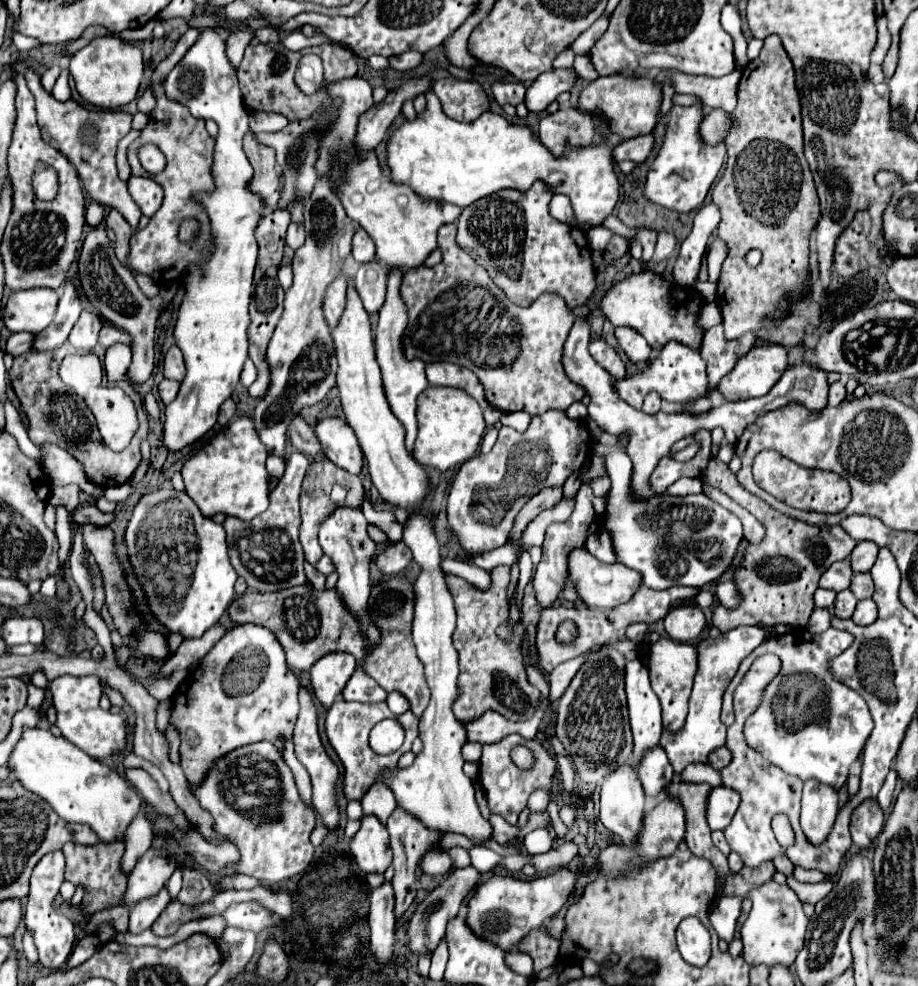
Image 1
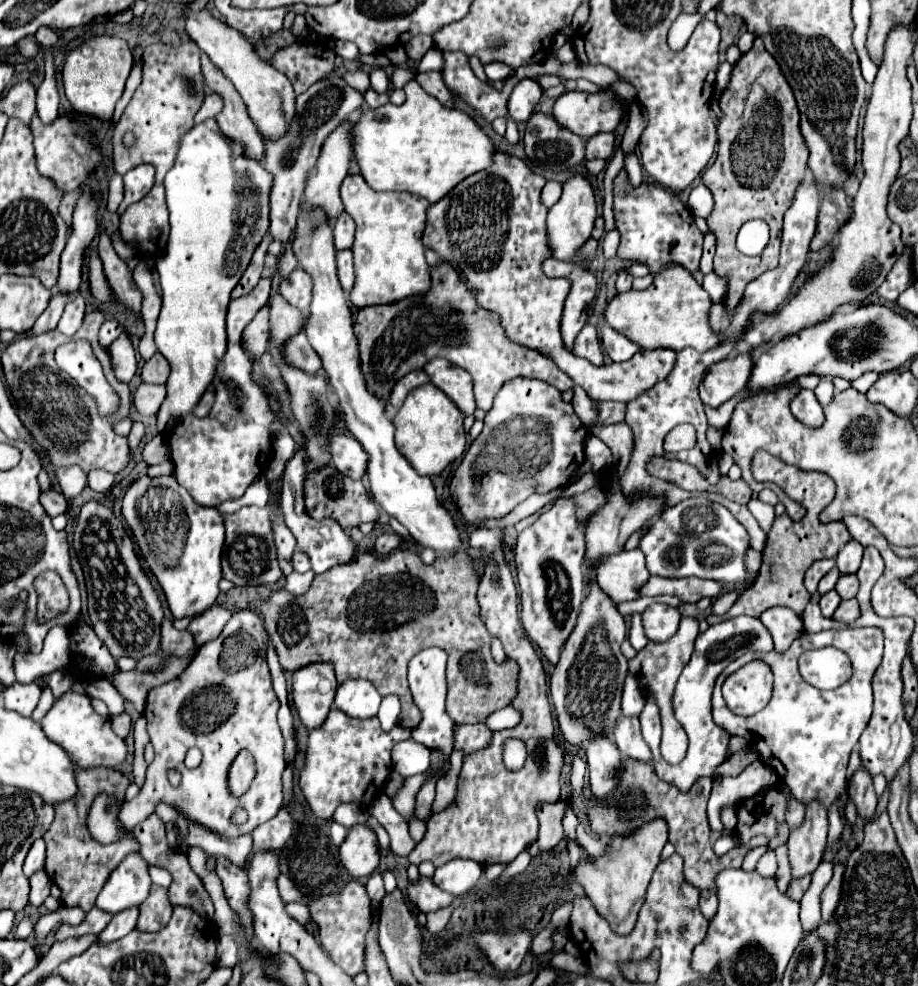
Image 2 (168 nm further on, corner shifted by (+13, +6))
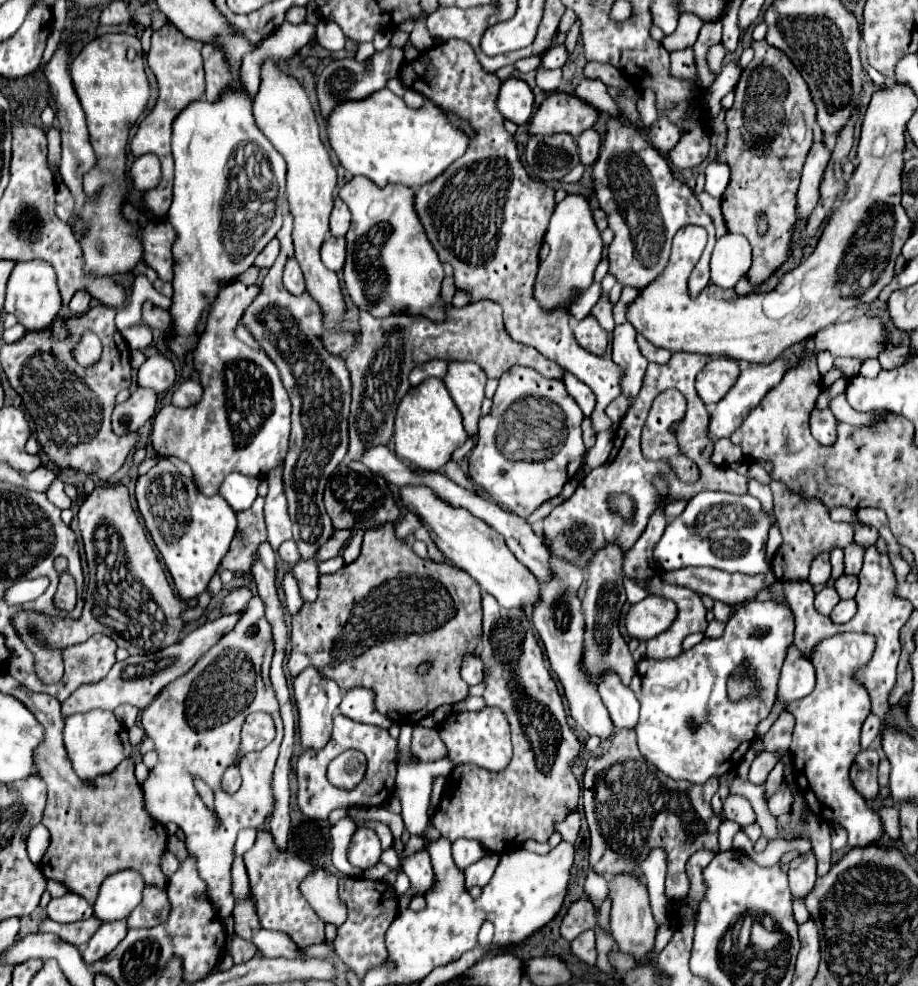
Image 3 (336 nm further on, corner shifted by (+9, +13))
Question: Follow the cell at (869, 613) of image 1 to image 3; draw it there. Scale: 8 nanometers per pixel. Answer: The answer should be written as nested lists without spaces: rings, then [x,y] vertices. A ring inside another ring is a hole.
[[[852,598],[852,600],[840,600],[840,602],[836,604],[836,608],[832,610],[830,618],[832,618],[832,622],[836,622],[836,624],[844,624],[844,622],[848,622],[854,614],[856,614],[856,600]]]

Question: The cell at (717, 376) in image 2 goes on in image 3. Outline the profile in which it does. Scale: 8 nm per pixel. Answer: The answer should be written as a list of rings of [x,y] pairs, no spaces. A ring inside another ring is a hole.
[[[728,356],[712,358],[696,376],[696,390],[704,404],[720,402],[740,376],[740,364]]]

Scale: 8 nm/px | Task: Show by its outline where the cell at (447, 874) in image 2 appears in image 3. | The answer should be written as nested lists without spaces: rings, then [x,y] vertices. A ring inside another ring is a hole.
[[[458,840],[452,844],[452,858],[460,870],[468,868],[470,864],[482,860],[486,856],[486,850],[482,850],[480,842],[466,842]]]

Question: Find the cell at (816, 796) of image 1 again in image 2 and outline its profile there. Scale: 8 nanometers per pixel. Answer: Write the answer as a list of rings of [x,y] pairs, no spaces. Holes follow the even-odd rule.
[[[818,801],[806,805],[804,823],[792,829],[788,837],[788,861],[794,879],[814,873],[824,855],[826,833],[828,833],[826,809]]]

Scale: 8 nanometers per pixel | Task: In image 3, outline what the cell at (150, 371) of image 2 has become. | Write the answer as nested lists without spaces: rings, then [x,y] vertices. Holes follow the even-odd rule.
[[[150,356],[138,370],[138,386],[154,388],[156,392],[164,392],[174,384],[176,372],[174,364],[166,356]]]

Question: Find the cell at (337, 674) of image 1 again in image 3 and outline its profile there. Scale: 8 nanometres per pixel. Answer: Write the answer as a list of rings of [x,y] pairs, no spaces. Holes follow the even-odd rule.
[[[308,666],[294,678],[294,698],[298,706],[298,720],[300,720],[300,744],[304,750],[306,748],[320,750],[320,746],[326,746],[326,742],[330,740],[332,718],[342,700],[342,690],[334,680],[322,676],[316,668]]]

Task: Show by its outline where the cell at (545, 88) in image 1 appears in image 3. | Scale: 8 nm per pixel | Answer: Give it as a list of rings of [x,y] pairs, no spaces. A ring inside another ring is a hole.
[[[508,78],[502,84],[496,106],[506,120],[512,120],[514,124],[526,124],[532,116],[532,104],[534,104],[534,94],[524,80]]]

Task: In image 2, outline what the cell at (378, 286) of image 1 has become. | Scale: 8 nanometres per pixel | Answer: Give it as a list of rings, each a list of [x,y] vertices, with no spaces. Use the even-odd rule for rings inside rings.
[[[342,249],[336,253],[336,267],[338,267],[338,281],[346,293],[352,291],[354,285],[354,263],[352,263],[352,251]]]

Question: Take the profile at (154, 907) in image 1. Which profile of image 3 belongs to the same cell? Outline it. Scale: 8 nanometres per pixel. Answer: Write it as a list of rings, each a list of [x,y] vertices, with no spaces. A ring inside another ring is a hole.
[[[112,920],[112,922],[104,922],[96,934],[90,938],[88,948],[84,950],[82,958],[86,964],[94,964],[96,960],[104,958],[106,954],[110,954],[118,942],[126,936],[128,932],[128,924],[126,920]]]

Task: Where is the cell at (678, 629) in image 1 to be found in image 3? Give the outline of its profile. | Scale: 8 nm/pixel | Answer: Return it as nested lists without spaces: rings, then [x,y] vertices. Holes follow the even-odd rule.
[[[646,596],[642,602],[632,604],[626,614],[626,628],[632,638],[650,640],[666,632],[676,618],[676,604],[664,596]]]

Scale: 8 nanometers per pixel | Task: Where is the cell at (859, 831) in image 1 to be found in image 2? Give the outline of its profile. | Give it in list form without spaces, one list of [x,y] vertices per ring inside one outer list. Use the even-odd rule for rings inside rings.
[[[858,767],[848,785],[848,797],[858,807],[858,815],[862,819],[872,819],[876,811],[876,793],[872,787],[872,775],[866,769]]]

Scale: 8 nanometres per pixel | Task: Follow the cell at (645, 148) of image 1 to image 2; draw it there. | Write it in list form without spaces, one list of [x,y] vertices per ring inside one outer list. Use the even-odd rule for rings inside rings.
[[[596,133],[586,139],[586,159],[608,159],[614,153],[614,135]]]

